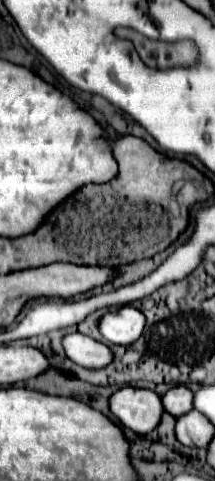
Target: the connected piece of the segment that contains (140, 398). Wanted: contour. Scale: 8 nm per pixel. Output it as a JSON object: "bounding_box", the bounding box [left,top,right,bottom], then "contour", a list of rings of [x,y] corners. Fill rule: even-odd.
{"bounding_box":[108,387,164,435],"contour":[[[136,387],[118,389],[110,395],[108,405],[112,415],[118,417],[118,421],[124,427],[132,429],[138,435],[146,435],[148,431],[152,431],[158,425],[160,415],[164,411],[160,395]]]}

